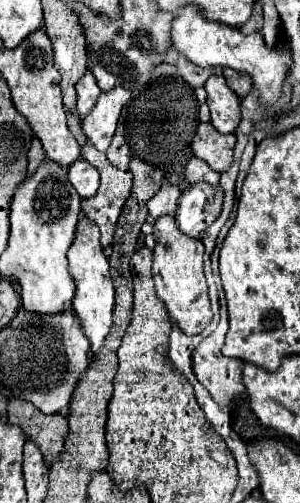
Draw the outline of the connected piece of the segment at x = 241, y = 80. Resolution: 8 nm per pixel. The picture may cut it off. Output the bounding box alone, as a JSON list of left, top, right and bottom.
[223,69,251,97]

